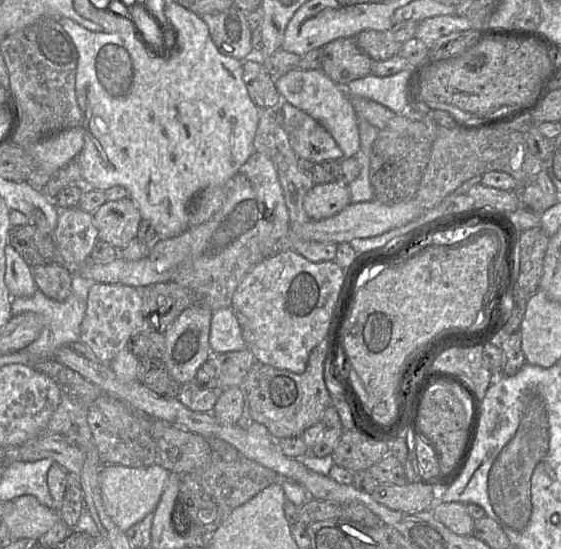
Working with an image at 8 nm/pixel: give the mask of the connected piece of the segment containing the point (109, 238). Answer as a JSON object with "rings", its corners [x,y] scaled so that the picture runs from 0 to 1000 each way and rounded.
{"rings":[[[225,359],[187,368],[168,384],[166,401],[176,421],[175,435],[198,444],[210,455],[217,455],[244,430],[253,395],[244,372],[232,359]]]}

